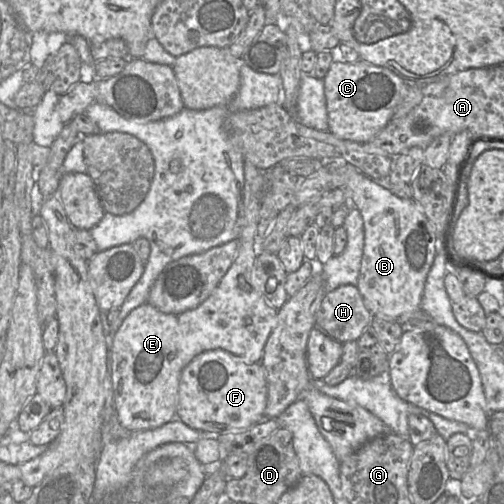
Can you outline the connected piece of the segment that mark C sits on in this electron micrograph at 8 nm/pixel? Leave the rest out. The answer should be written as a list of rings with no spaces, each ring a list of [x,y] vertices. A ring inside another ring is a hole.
[[[363,60],[332,62],[323,82],[329,132],[356,143],[368,143],[383,130],[406,95],[406,84],[399,76]]]

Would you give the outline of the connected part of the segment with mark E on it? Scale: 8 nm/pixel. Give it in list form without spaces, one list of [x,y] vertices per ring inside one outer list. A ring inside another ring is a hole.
[[[244,161],[243,226],[236,257],[215,290],[198,307],[180,314],[166,314],[148,302],[133,309],[114,335],[111,364],[114,407],[120,425],[128,431],[150,430],[163,426],[177,416],[179,380],[182,370],[202,352],[223,349],[247,364],[260,363],[265,344],[277,324],[278,310],[250,285],[255,258],[259,253],[257,224],[260,210],[259,192],[263,173]]]

